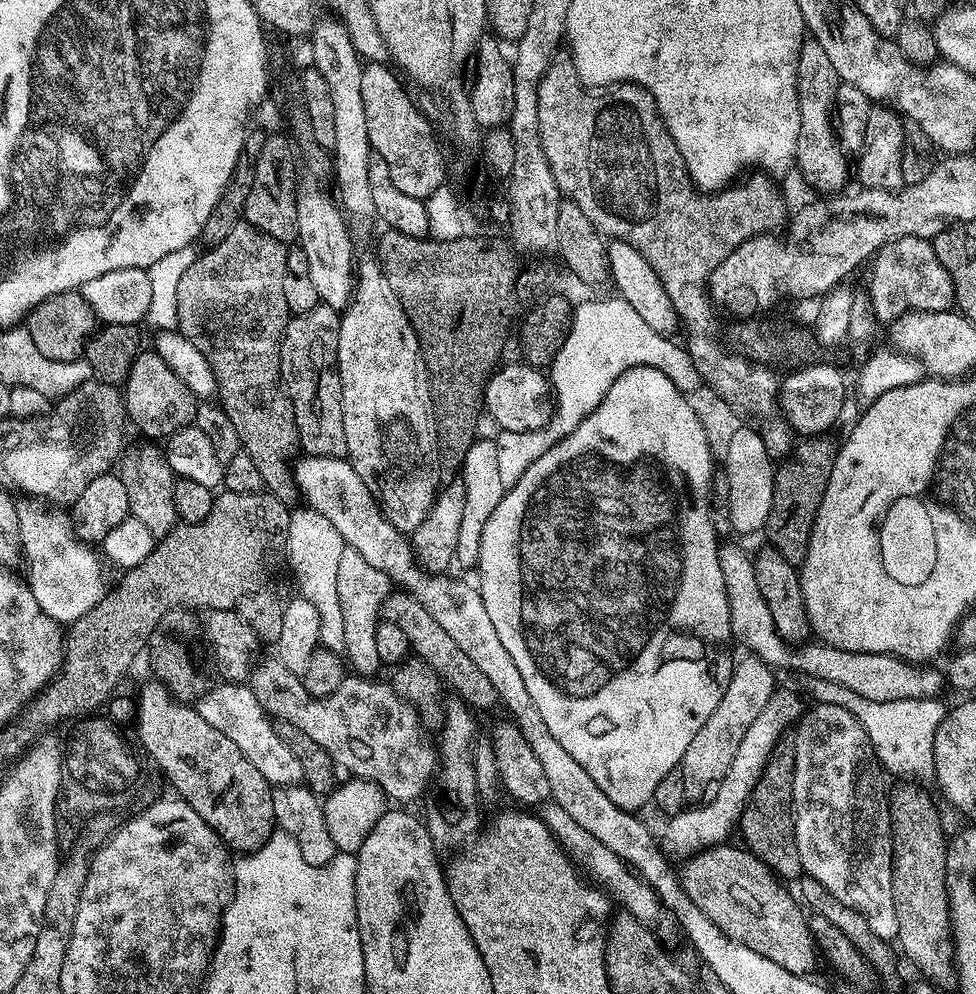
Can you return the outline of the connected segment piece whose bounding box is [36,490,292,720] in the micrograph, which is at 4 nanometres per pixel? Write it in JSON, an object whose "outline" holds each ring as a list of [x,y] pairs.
{"outline":[[[224,490],[215,497],[210,513],[208,513],[205,520],[200,523],[177,523],[167,535],[161,537],[157,541],[154,550],[146,556],[145,561],[140,562],[138,566],[127,569],[127,571],[121,575],[124,577],[117,582],[116,589],[114,589],[113,592],[111,589],[111,591],[105,595],[104,599],[99,600],[91,610],[86,614],[82,614],[82,618],[78,618],[67,629],[67,640],[64,646],[64,656],[67,659],[66,675],[60,677],[59,683],[55,684],[55,687],[49,688],[48,692],[44,694],[43,699],[40,700],[40,703],[36,704],[36,713],[38,713],[39,717],[43,717],[44,720],[52,720],[53,717],[58,714],[60,716],[68,715],[70,712],[76,712],[77,709],[85,711],[87,708],[92,707],[92,704],[99,703],[99,700],[104,699],[104,696],[107,695],[108,690],[112,687],[112,683],[115,683],[120,672],[127,671],[131,673],[133,671],[133,667],[128,665],[129,660],[135,659],[135,652],[137,648],[140,648],[140,644],[144,644],[150,640],[159,622],[162,621],[162,616],[164,614],[171,612],[175,608],[185,608],[189,610],[197,610],[196,608],[200,608],[199,610],[207,610],[210,608],[214,610],[226,610],[227,608],[235,609],[238,601],[246,594],[261,591],[261,589],[267,585],[264,583],[266,583],[282,566],[285,567],[287,563],[291,513],[291,509],[285,501],[280,500],[276,495],[267,490],[261,490],[250,494],[238,494],[230,490]]]}

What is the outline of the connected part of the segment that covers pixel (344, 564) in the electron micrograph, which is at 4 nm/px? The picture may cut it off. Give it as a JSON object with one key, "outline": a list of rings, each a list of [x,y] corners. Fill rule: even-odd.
{"outline":[[[344,547],[342,558],[338,561],[337,595],[341,603],[343,622],[343,651],[349,667],[359,676],[375,677],[381,671],[382,662],[378,656],[376,630],[381,617],[382,605],[392,592],[389,577],[370,566],[358,550]],[[353,667],[353,668],[352,668]]]}

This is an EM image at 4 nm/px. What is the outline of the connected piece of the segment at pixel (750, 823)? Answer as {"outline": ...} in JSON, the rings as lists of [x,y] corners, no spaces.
{"outline":[[[791,739],[779,740],[766,762],[766,770],[762,770],[762,778],[752,791],[752,797],[748,800],[744,813],[740,815],[738,825],[739,835],[744,835],[743,847],[758,857],[769,870],[775,872],[781,880],[785,882],[799,881],[804,867],[802,858],[798,858],[798,842],[796,841],[796,822],[794,819],[794,809],[792,807],[792,787],[794,786],[794,743]]]}

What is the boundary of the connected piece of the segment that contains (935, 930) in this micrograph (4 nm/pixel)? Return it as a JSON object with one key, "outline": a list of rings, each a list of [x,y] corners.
{"outline":[[[900,782],[897,788],[891,789],[888,797],[888,805],[890,806],[890,822],[892,823],[892,885],[894,886],[894,914],[898,914],[898,934],[896,940],[898,941],[899,951],[909,956],[910,959],[916,963],[916,968],[921,972],[921,977],[932,978],[928,976],[944,976],[949,975],[950,967],[952,964],[952,920],[948,914],[948,890],[944,886],[944,879],[946,878],[946,854],[948,853],[948,840],[946,835],[944,836],[944,824],[940,821],[940,808],[936,805],[937,797],[927,792],[920,784],[914,784],[918,782]]]}

